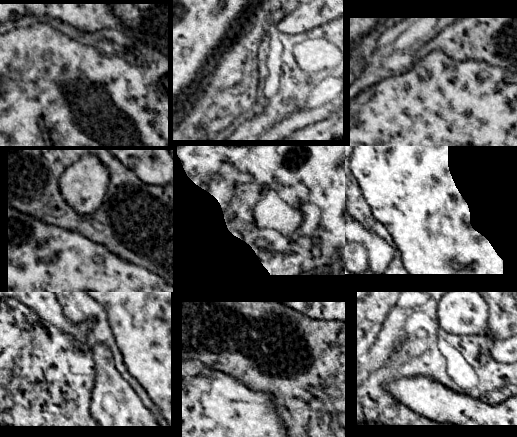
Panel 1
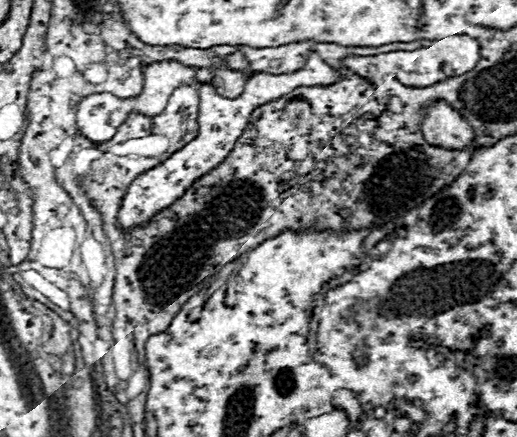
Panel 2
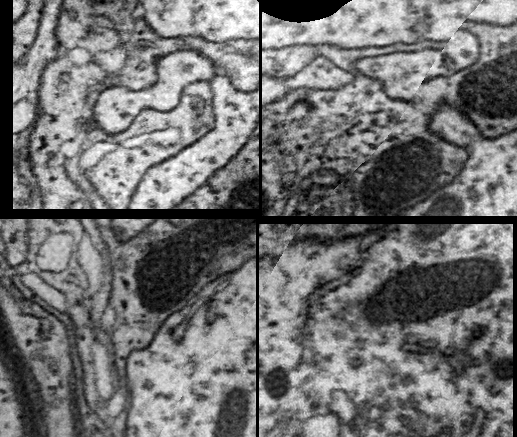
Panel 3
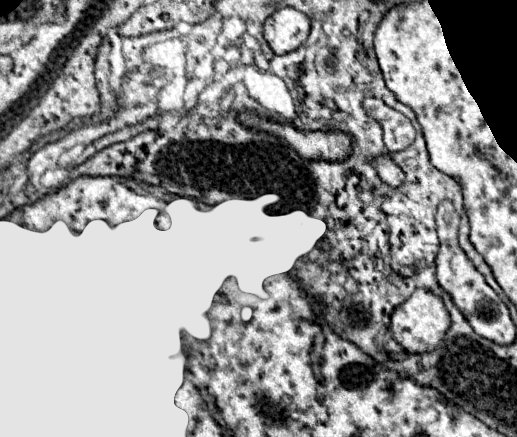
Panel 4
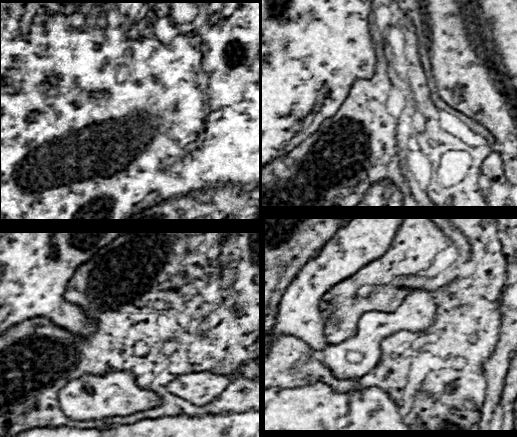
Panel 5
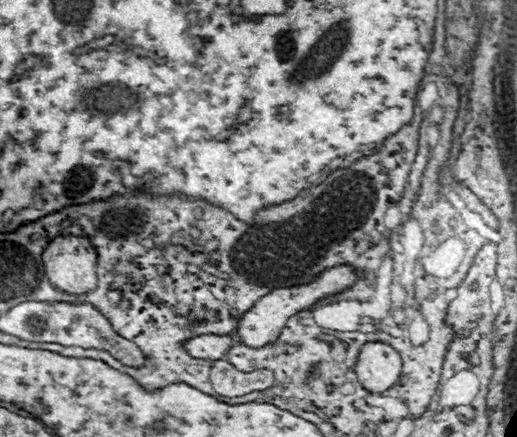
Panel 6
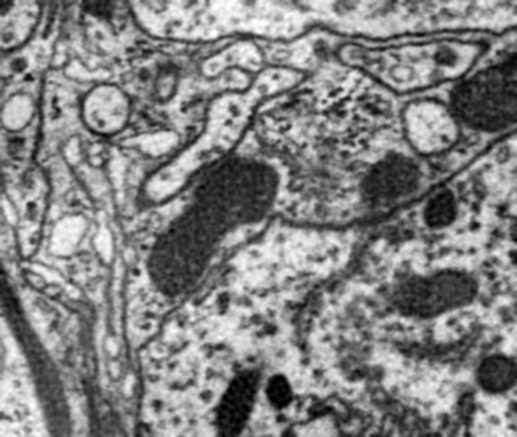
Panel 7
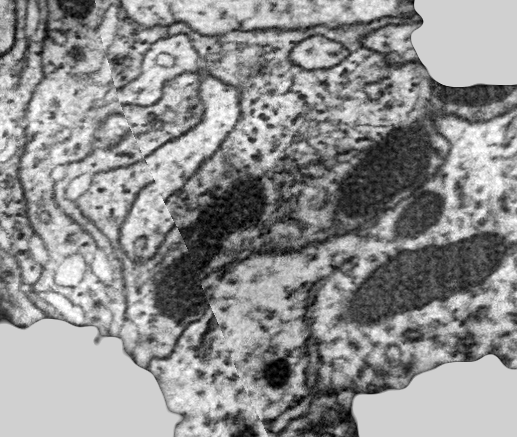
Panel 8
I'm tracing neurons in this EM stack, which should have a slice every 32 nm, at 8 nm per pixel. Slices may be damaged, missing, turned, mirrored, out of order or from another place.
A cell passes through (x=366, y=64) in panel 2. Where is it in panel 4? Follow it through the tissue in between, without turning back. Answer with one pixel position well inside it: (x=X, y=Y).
(x=482, y=307)

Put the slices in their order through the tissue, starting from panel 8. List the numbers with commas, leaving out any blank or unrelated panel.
8, 5, 3, 2, 1, 7, 6, 4

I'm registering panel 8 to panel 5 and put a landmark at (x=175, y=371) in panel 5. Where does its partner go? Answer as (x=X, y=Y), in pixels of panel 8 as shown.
(x=339, y=67)

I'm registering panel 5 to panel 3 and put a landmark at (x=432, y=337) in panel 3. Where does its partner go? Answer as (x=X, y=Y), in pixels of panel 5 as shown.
(x=80, y=108)

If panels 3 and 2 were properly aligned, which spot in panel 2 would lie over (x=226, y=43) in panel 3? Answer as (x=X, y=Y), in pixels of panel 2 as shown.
(x=213, y=50)

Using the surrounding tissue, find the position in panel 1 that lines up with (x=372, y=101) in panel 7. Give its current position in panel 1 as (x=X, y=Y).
(x=70, y=393)

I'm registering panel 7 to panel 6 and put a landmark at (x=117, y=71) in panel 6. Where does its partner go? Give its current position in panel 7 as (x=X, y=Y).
(x=434, y=322)

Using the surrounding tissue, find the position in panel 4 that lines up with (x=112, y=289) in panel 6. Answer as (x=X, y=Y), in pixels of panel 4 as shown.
(x=410, y=279)

